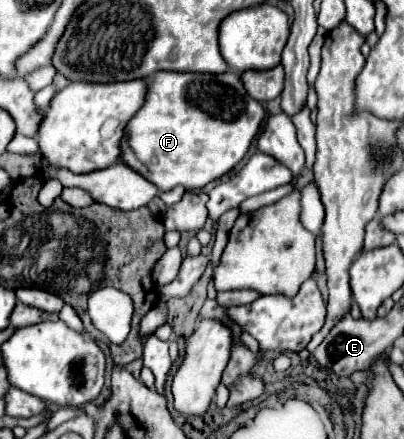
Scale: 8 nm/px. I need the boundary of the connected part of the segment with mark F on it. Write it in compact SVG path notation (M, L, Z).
M156 72L152 78L150 78L150 84L148 84L148 96L146 96L146 102L144 106L138 110L138 114L128 122L126 126L126 138L124 138L124 144L122 144L122 160L134 168L136 172L140 172L148 182L156 184L158 190L166 192L166 190L172 190L174 186L184 186L186 190L198 190L198 188L204 188L208 182L214 182L218 178L222 178L224 174L228 174L236 164L242 162L242 158L246 156L246 152L250 150L250 144L252 140L258 136L260 132L260 126L262 126L262 120L266 118L266 108L256 102L246 90L244 90L244 84L240 82L240 74L238 72L224 72L224 74L200 74L200 72Z

